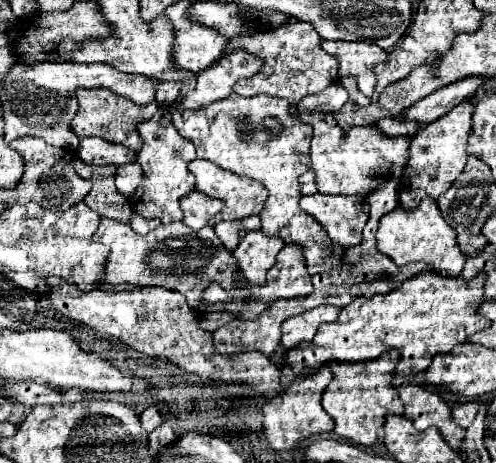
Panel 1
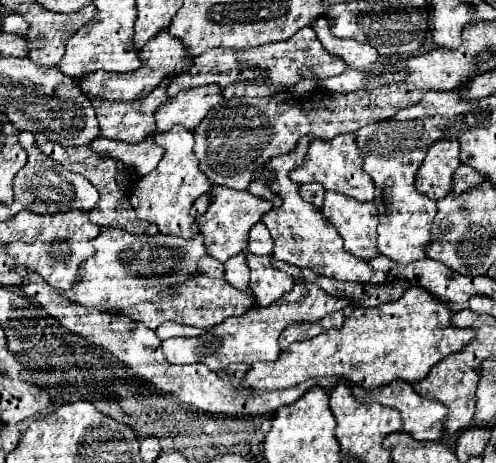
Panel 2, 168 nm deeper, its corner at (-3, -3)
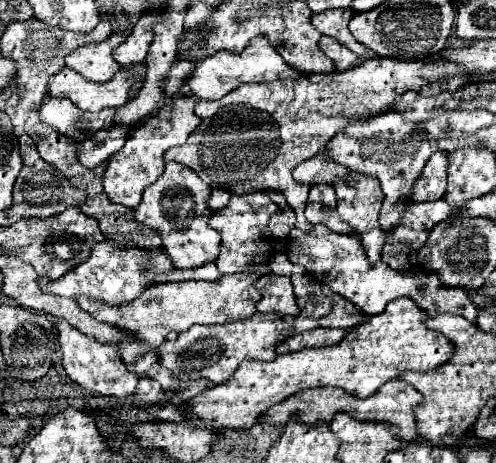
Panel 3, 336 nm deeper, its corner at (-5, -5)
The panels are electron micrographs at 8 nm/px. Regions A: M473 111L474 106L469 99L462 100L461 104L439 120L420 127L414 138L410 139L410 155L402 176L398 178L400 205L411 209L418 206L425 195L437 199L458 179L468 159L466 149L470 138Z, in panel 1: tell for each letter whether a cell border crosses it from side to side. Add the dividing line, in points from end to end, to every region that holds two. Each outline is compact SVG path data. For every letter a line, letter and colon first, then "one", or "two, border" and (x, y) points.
A: one

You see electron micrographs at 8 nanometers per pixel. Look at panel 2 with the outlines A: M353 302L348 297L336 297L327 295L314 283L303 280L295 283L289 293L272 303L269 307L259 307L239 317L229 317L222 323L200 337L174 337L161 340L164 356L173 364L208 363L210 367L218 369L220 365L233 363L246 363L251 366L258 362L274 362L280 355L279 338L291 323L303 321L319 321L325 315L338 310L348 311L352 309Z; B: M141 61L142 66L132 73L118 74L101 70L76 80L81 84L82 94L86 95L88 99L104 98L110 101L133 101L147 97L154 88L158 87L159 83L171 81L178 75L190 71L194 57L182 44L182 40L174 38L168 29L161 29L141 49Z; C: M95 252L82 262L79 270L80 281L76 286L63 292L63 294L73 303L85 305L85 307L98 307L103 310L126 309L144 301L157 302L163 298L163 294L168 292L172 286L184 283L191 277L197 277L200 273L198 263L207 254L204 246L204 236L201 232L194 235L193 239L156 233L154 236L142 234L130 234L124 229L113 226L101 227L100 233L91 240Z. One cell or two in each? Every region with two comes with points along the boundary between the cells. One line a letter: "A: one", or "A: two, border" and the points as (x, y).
A: one
B: one
C: one

